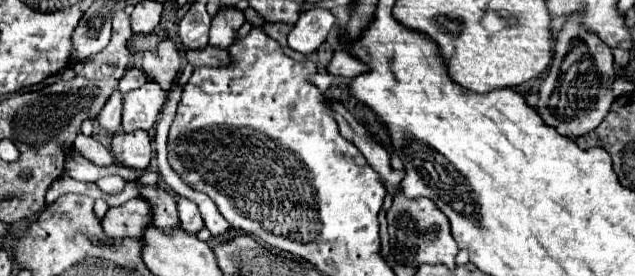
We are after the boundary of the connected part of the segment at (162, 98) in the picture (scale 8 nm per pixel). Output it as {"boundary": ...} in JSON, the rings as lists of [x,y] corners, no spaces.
{"boundary":[[[148,80],[142,88],[126,92],[124,112],[122,112],[122,130],[124,132],[150,130],[164,102],[166,102],[166,92],[154,80]]]}

